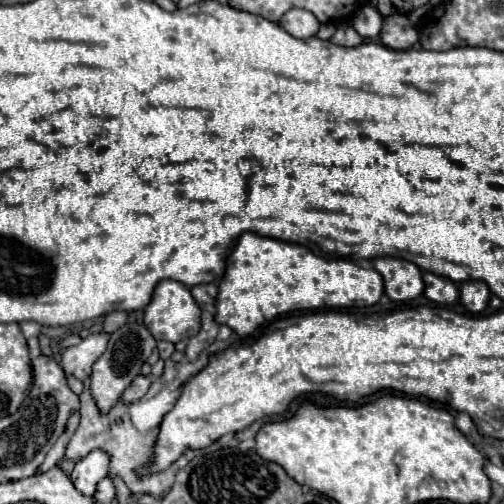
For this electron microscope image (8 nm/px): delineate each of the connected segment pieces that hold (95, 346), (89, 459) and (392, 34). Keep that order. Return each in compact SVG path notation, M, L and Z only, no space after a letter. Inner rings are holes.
M92 333L78 345L64 349L60 367L64 369L66 377L74 375L76 379L88 379L94 361L106 351L106 343L108 343L106 333Z
M92 451L84 459L76 461L70 481L74 483L74 489L82 495L92 495L96 489L96 483L108 475L108 455L104 451Z
M394 13L394 15L384 17L380 39L386 47L410 49L418 43L418 31L414 29L414 25L408 21L406 15Z

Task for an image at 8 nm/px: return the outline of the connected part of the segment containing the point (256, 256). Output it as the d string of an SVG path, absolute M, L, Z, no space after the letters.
M242 233L226 257L226 269L218 283L214 319L218 319L218 325L228 325L240 337L248 337L264 321L272 321L278 315L302 309L368 307L380 299L382 291L384 291L384 281L376 269L364 269L346 259L322 259L306 251L302 245L292 245L256 233Z

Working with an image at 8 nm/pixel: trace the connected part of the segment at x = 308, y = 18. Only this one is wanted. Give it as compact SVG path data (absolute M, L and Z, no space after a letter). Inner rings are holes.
M294 7L294 9L290 9L286 15L282 15L280 25L282 25L290 35L294 35L294 37L298 37L298 39L314 37L316 31L318 31L318 27L320 27L318 19L316 19L310 11L298 9L298 7Z

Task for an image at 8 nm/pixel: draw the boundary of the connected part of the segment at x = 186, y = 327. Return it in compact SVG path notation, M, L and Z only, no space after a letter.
M164 279L156 285L152 301L148 303L144 311L144 325L146 329L154 335L156 341L180 341L180 339L190 339L200 331L200 307L190 295L190 289L174 279Z

